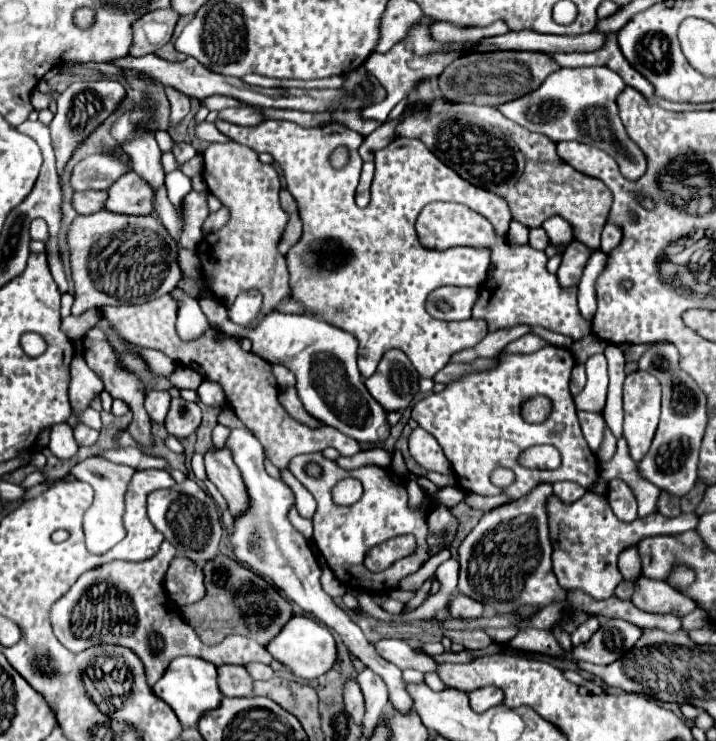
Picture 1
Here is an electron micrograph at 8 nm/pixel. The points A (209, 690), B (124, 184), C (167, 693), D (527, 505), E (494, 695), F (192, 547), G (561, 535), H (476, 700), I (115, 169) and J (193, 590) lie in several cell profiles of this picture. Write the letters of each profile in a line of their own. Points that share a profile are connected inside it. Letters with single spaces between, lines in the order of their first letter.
A C
B
D
E H
F
G
I
J

